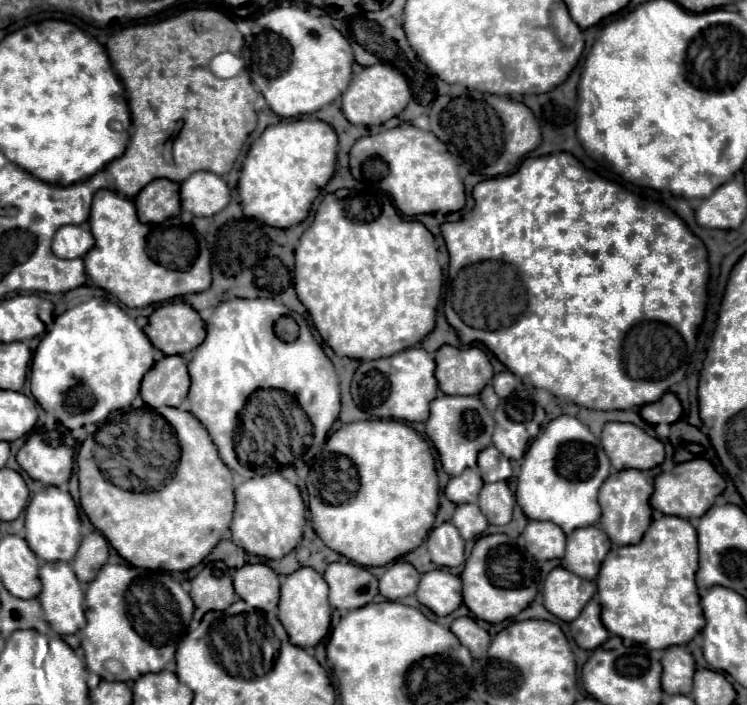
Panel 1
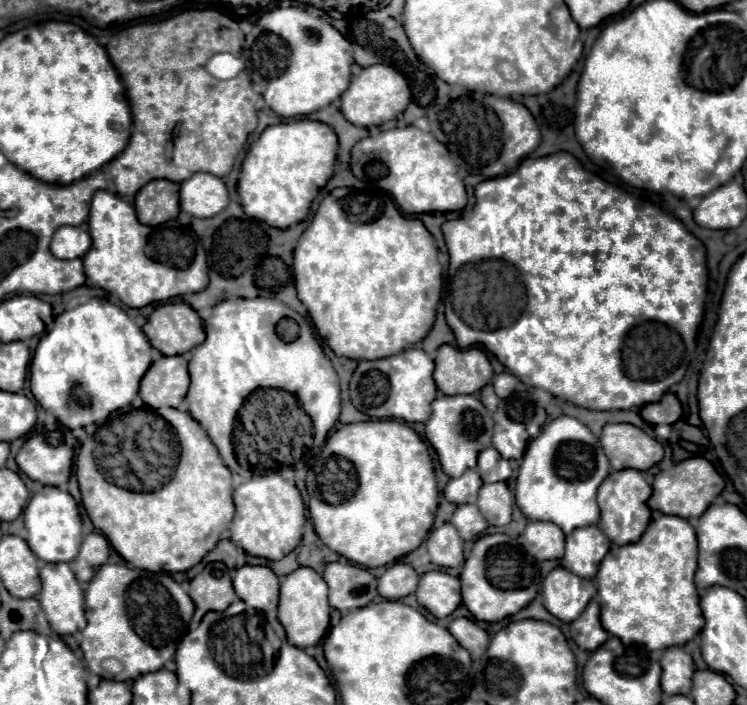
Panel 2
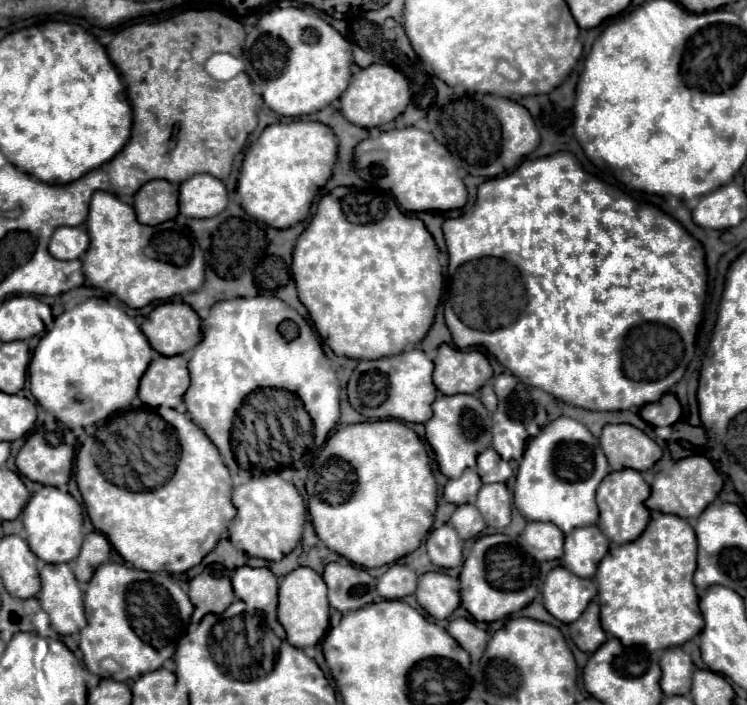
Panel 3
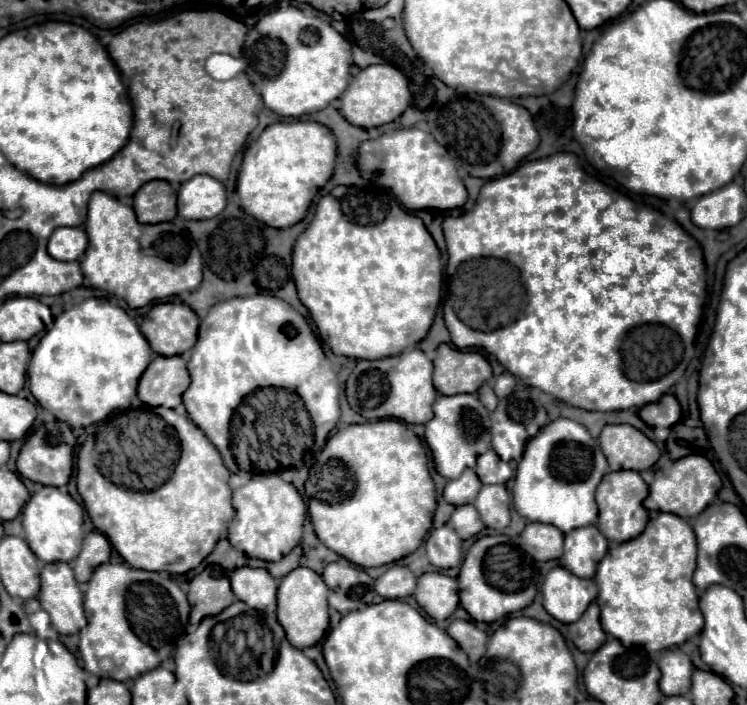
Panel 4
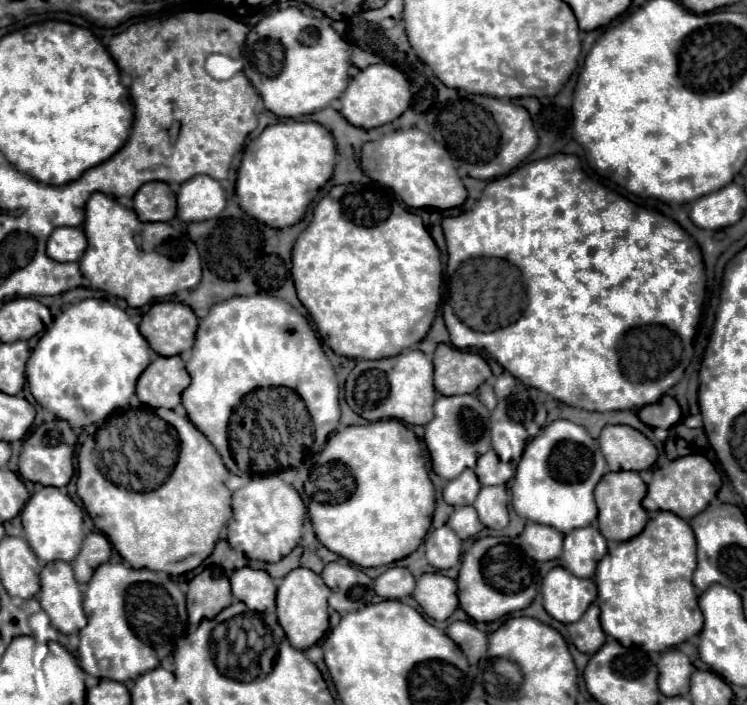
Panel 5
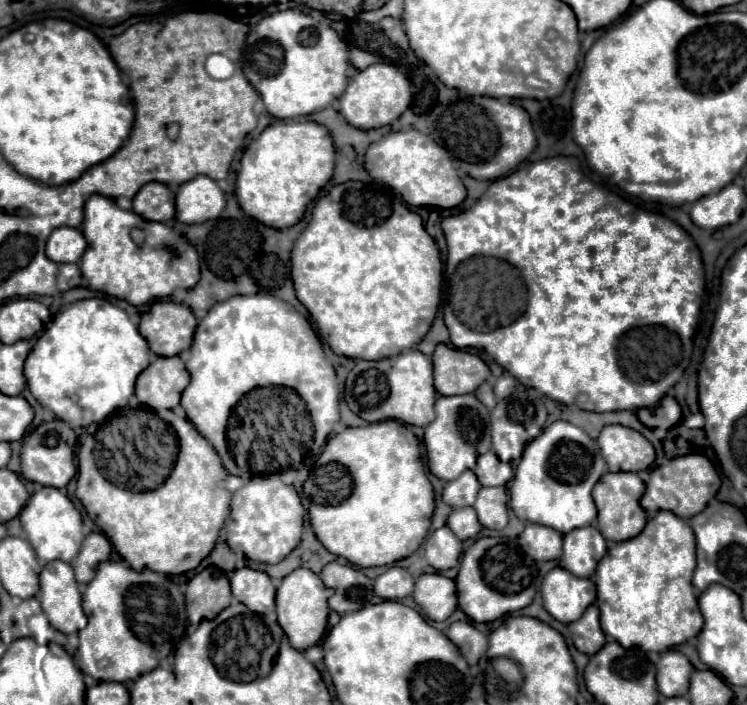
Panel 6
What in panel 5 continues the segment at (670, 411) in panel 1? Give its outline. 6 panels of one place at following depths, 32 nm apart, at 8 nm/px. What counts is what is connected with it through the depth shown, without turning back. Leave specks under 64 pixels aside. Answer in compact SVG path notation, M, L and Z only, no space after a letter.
M672 396L660 398L656 404L648 404L648 408L640 408L638 416L644 424L652 428L670 428L680 420L680 406Z

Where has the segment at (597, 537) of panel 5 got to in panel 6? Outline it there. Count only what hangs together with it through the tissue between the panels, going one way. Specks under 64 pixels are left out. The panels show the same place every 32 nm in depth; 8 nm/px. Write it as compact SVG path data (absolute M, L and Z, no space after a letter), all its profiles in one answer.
M596 526L576 528L564 534L564 554L558 564L580 578L590 578L606 552L606 540Z

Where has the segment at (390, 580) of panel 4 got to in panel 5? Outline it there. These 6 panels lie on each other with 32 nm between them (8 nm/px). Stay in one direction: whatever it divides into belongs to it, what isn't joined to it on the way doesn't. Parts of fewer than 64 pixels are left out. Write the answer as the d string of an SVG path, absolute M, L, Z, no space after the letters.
M400 566L388 568L374 582L376 594L382 596L384 600L400 600L404 596L410 596L414 586L416 586L416 578L412 576L412 572L408 568L400 568Z

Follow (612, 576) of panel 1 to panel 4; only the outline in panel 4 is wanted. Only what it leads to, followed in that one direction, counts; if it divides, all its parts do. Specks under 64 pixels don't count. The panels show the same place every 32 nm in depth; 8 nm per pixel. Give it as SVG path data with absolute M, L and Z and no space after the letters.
M658 514L646 526L646 530L624 544L612 544L608 556L600 560L596 572L598 598L600 604L600 622L606 634L618 638L624 646L644 646L648 652L666 650L670 646L680 646L692 636L696 636L704 618L698 608L698 594L692 584L692 574L696 570L696 536L688 522L676 514Z

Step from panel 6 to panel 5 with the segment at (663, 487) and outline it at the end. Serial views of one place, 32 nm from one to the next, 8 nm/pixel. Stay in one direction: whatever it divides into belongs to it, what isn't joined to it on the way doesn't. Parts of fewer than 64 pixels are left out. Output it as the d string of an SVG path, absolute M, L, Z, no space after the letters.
M690 454L690 456L682 456L678 460L674 460L672 464L668 464L666 468L658 468L654 472L652 482L648 484L648 494L642 500L642 506L648 512L658 512L658 510L666 510L666 512L674 512L676 516L688 520L696 514L700 514L708 502L718 494L720 490L720 474L716 472L716 468L712 466L712 462L700 454Z

